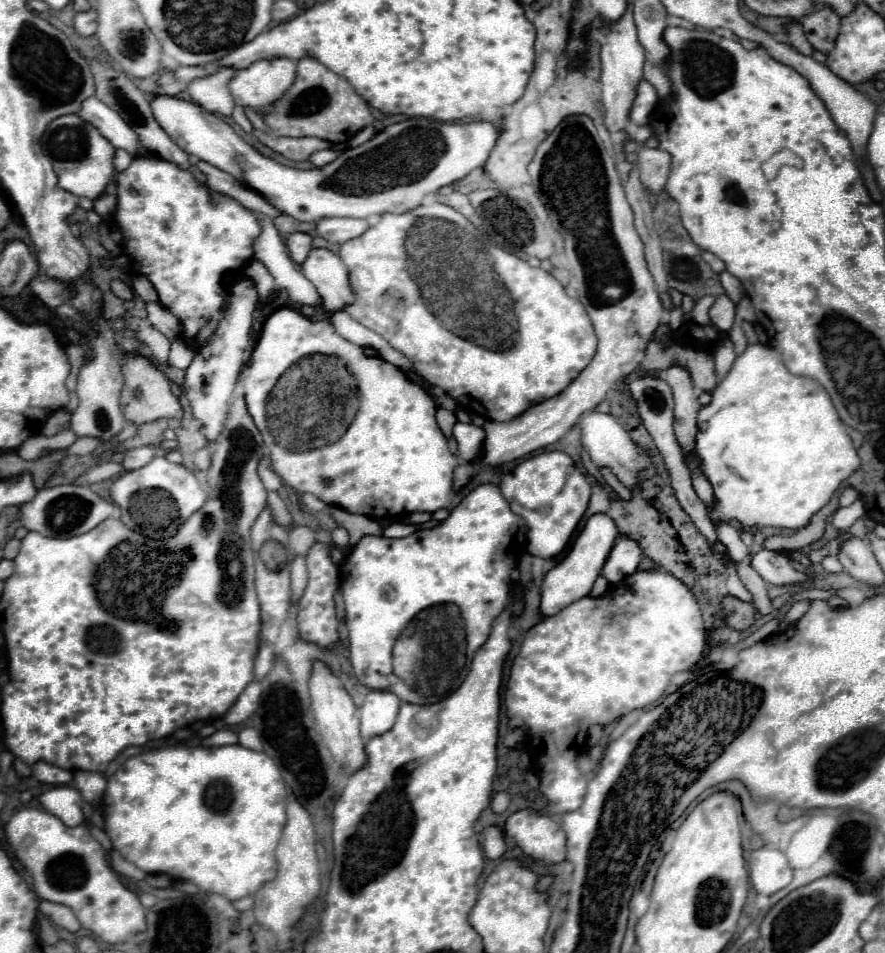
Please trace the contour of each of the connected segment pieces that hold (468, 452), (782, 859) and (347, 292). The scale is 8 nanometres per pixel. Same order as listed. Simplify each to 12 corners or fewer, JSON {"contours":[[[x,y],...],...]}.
{"contours":[[[456,423],[458,455],[472,461],[480,455],[484,429]],[[770,847],[750,853],[754,891],[772,895],[792,881],[786,855]],[[312,249],[302,273],[326,307],[354,299],[344,263],[328,249]]]}

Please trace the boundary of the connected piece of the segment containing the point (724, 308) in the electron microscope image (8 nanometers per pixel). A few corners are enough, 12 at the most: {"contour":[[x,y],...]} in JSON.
{"contour":[[720,295],[710,307],[710,321],[720,331],[730,331],[736,303]]}

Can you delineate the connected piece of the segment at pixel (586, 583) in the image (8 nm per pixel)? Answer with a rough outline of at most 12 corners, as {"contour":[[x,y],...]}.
{"contour":[[606,513],[592,515],[542,583],[550,617],[586,597],[618,539]]}

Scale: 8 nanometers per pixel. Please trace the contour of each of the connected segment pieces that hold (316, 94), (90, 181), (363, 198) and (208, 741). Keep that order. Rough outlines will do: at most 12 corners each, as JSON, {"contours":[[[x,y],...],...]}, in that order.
{"contours":[[[314,57],[260,117],[276,137],[346,143],[374,121]],[[78,115],[42,137],[58,187],[98,199],[116,147]],[[196,103],[160,127],[334,243],[486,163],[490,121],[384,127],[302,171]],[[220,729],[202,739],[204,747],[234,745],[238,735],[230,729]]]}

